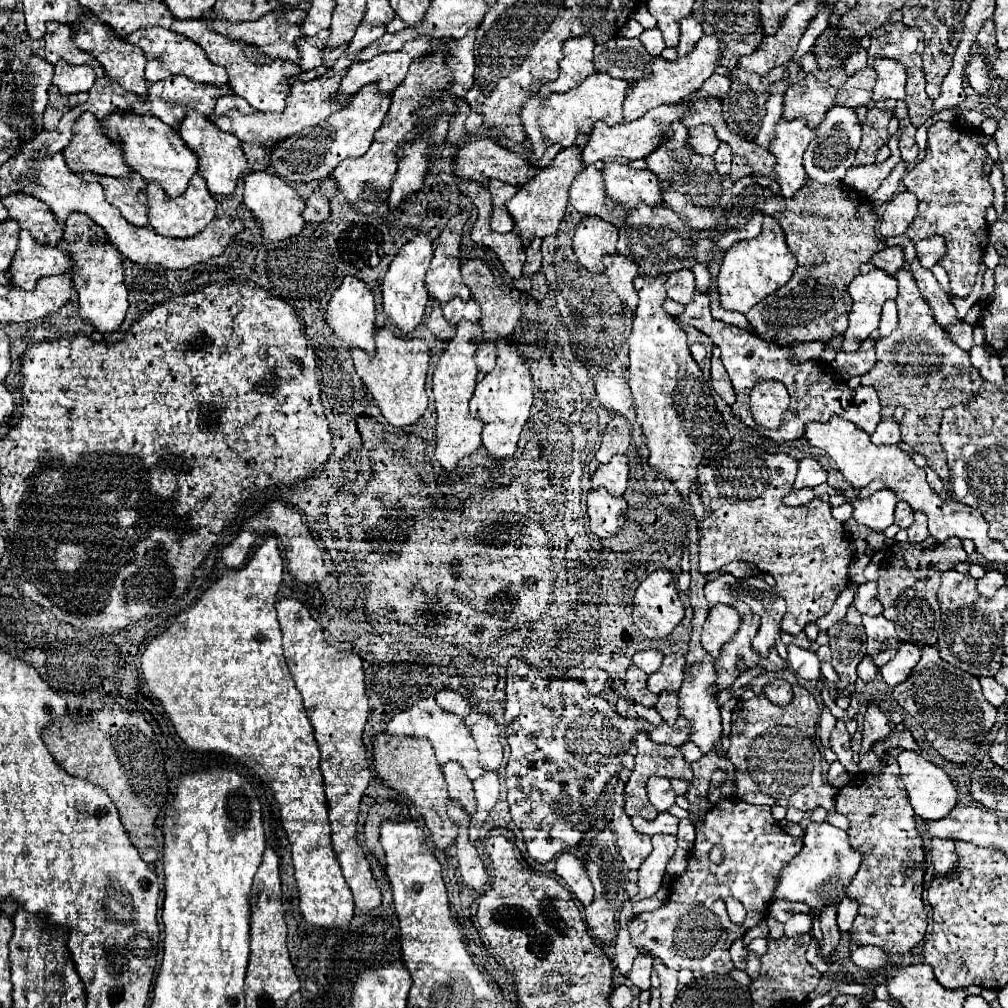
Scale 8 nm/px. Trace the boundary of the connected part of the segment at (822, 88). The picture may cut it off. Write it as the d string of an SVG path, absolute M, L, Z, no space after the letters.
M807 73L799 83L791 85L785 95L785 119L805 117L811 129L823 123L827 111L835 105L837 89L825 81L819 81L813 73Z

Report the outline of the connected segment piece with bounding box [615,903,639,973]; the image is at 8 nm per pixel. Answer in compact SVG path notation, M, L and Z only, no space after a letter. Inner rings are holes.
M625 905L619 913L619 933L617 933L617 941L615 941L615 953L617 953L617 965L615 969L619 973L627 973L633 965L633 959L639 955L637 947L631 945L631 937L629 937L629 919L633 917L633 905Z

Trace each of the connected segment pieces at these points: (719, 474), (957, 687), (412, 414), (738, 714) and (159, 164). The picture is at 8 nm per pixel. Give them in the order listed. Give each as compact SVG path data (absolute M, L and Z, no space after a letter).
M733 439L721 455L717 455L707 467L699 467L703 483L703 505L705 519L699 525L699 570L702 574L717 571L731 561L747 561L759 567L763 573L771 573L777 581L777 593L787 603L787 613L783 617L783 632L797 635L807 623L817 621L827 615L837 599L837 595L849 585L849 565L853 553L849 549L849 539L843 533L843 523L835 521L831 515L831 505L815 499L803 507L787 507L783 497L791 491L797 461L785 453L769 453L763 447L751 445L743 439Z
M935 647L921 649L919 663L911 675L893 689L893 697L923 727L931 747L953 763L965 763L975 755L977 743L987 737L997 717L997 709L981 693L979 679L951 667Z
M383 327L375 335L377 355L369 357L363 349L353 349L351 357L367 391L373 395L375 405L381 409L383 417L397 429L405 429L419 421L427 409L425 375L429 367L429 347L421 339L397 337L391 329Z
M793 685L793 701L789 705L777 705L767 699L765 693L755 693L751 687L745 687L739 695L739 701L733 709L733 725L729 733L731 747L727 759L735 765L737 797L755 805L781 805L785 809L795 807L801 811L813 811L815 807L825 807L831 811L835 807L837 789L823 781L821 773L821 753L815 745L815 725L819 721L819 703L803 687Z
M115 113L101 119L105 133L111 139L119 139L123 143L123 155L131 169L137 171L145 181L159 181L169 197L177 197L189 185L189 179L197 173L197 157L183 143L179 131L157 117L149 115L133 115L133 113Z

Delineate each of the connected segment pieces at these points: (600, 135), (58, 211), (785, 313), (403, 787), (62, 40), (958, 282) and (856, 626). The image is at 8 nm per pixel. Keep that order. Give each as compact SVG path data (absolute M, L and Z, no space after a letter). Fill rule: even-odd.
M659 105L645 113L641 119L631 123L621 123L615 127L609 127L603 121L597 121L593 125L593 131L589 135L589 143L582 152L582 160L585 164L594 164L597 159L609 159L609 157L625 157L625 159L645 159L667 135L671 135L671 123L679 121L685 113L685 105Z
M57 153L47 159L37 159L35 171L37 171L35 183L25 183L21 189L23 193L35 195L37 199L45 201L47 207L57 215L57 219L67 219L67 215L73 211L89 215L95 223L99 223L107 231L111 243L133 263L157 263L165 269L187 269L209 257L221 255L223 249L231 243L231 237L243 231L243 225L239 219L219 217L219 219L213 219L211 225L207 225L207 229L195 237L189 237L189 239L163 237L155 233L153 227L135 227L127 223L127 219L123 219L123 215L117 211L117 207L107 203L103 187L99 183L89 183L81 179L77 173L73 173L65 163L63 153Z
M807 181L791 199L775 197L769 189L765 191L763 215L773 217L781 225L799 267L787 285L747 313L747 319L761 339L767 343L827 341L831 335L845 333L847 315L851 311L851 295L847 293L847 287L855 275L859 275L859 265L867 263L873 253L883 249L883 241L875 227L877 213L869 205L865 195L849 189L845 183L821 185ZM809 293L815 295L813 299L821 295L815 309L803 307Z
M379 733L373 741L373 763L375 775L393 791L409 797L411 803L417 807L429 829L427 833L433 847L437 851L449 851L449 847L455 843L457 831L447 817L447 787L441 767L435 761L435 753L431 751L431 745L425 739L393 739L387 733Z
M57 21L47 23L47 33L43 39L45 39L45 57L49 63L55 65L59 59L65 59L69 65L91 65L97 79L107 77L101 63L95 61L93 55L81 51L71 41L71 27L69 25L57 23Z
M939 121L929 127L929 141L925 157L911 165L903 177L907 191L917 195L919 215L907 229L907 237L917 243L931 235L945 237L947 255L941 259L941 267L947 271L951 281L951 293L967 297L975 283L977 267L983 259L985 247L989 245L989 227L985 213L993 205L993 187L985 173L987 143L993 135L985 135L975 127L955 121Z
M849 605L847 615L837 621L829 631L827 631L831 643L831 653L833 653L833 667L839 673L839 683L837 689L843 691L849 683L855 683L857 679L857 665L859 661L867 655L865 653L865 631L861 625L861 613L855 609L855 605Z

